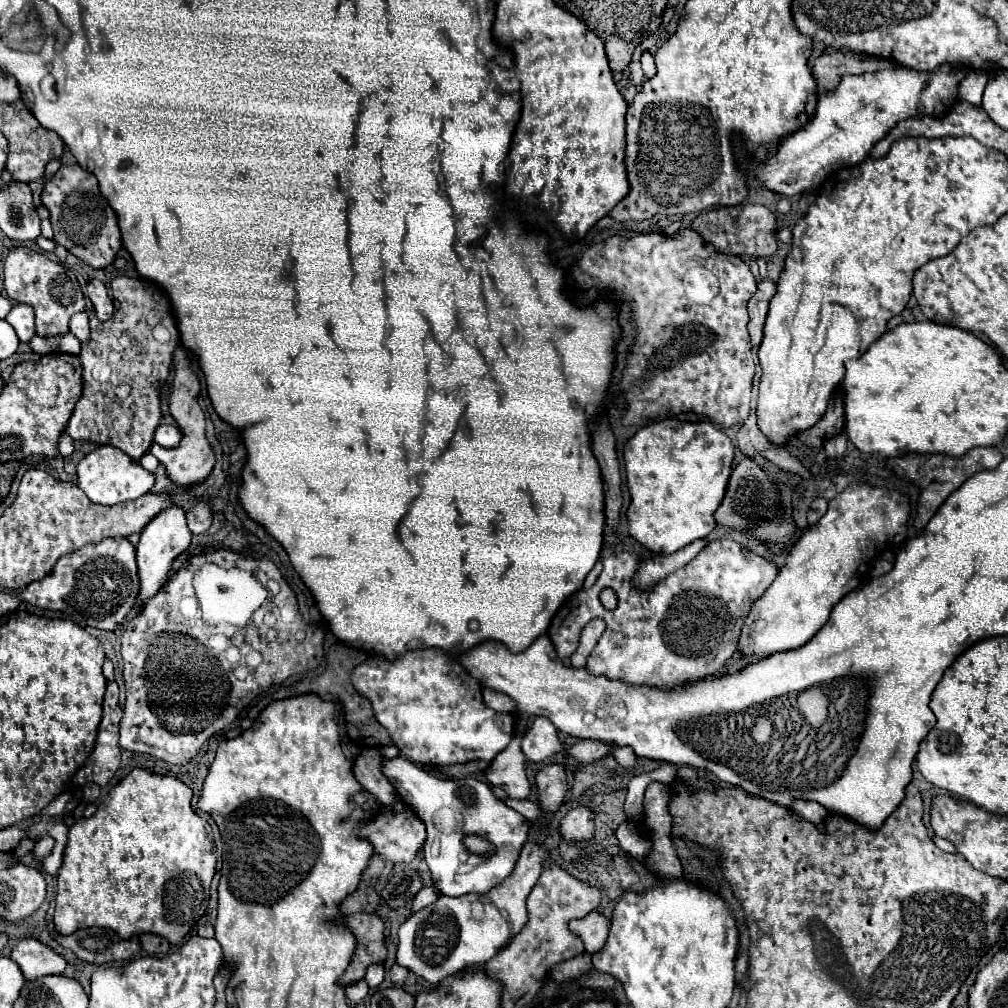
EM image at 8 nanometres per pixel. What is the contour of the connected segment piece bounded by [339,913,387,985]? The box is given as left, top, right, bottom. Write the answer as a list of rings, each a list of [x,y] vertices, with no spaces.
[[[351,913],[345,917],[345,923],[351,927],[353,935],[357,937],[357,949],[353,953],[353,959],[345,971],[345,975],[339,979],[343,985],[351,985],[363,979],[367,965],[371,963],[383,963],[387,949],[385,949],[385,925],[381,917],[367,915],[367,913]]]

